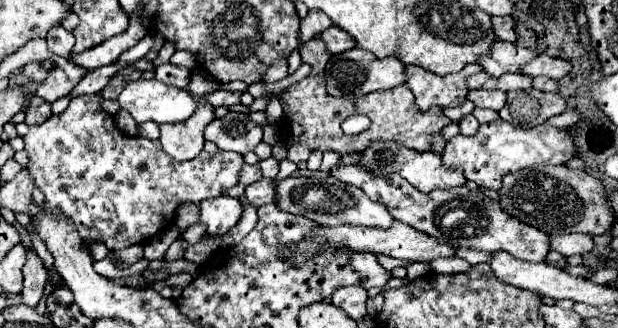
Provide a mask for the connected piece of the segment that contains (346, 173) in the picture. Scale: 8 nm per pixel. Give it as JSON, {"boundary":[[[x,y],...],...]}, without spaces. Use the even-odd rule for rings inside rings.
{"boundary":[[[340,166],[330,170],[332,176],[340,178],[346,184],[362,188],[368,198],[380,202],[388,208],[392,218],[436,238],[438,242],[446,242],[454,248],[474,248],[482,252],[496,252],[504,250],[518,260],[526,262],[542,262],[550,250],[548,236],[532,226],[520,224],[516,218],[510,218],[500,210],[496,200],[490,200],[480,190],[470,190],[468,186],[458,188],[436,188],[430,194],[416,190],[412,184],[404,182],[398,174],[392,178],[372,178],[360,166]]]}

